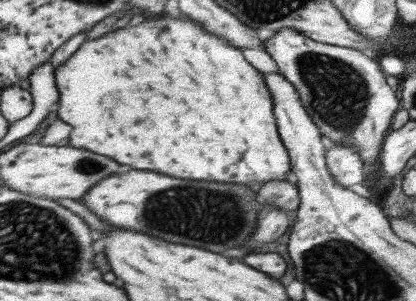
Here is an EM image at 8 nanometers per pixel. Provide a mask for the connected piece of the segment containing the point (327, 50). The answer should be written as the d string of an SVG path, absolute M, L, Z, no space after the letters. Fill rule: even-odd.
M281 28L274 30L270 39L263 42L265 51L270 55L286 80L293 84L303 100L304 108L310 114L311 119L319 128L325 142L333 144L345 144L357 148L357 153L363 162L363 180L368 181L377 176L379 166L379 152L383 138L389 131L392 115L400 108L399 100L394 94L395 88L388 86L384 80L385 74L373 58L361 54L359 50L348 47L339 47L331 44L322 44L310 40L307 36L296 32L293 28Z

